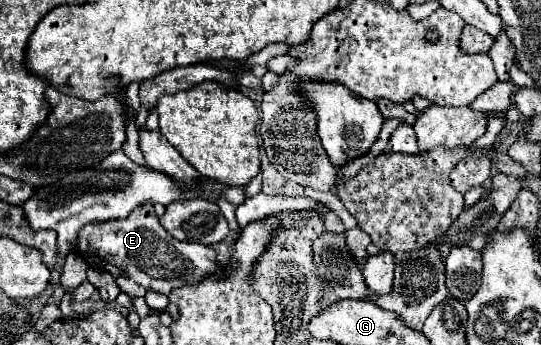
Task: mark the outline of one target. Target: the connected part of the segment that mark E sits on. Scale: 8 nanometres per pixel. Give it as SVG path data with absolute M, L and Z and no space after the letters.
M143 203L131 211L127 219L113 219L103 223L89 223L77 235L77 251L89 267L101 269L109 275L127 277L147 291L169 295L173 289L199 283L207 275L225 277L225 269L217 263L217 251L209 245L173 239L159 223L151 203Z

